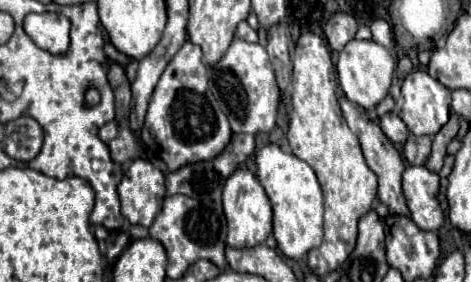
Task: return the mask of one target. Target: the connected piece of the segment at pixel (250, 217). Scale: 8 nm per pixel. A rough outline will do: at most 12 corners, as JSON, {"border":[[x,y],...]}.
{"border":[[235,170],[223,188],[231,248],[273,232],[273,210],[255,174]]}

